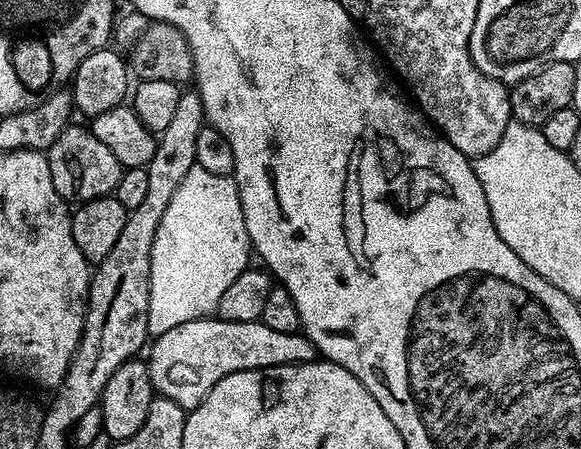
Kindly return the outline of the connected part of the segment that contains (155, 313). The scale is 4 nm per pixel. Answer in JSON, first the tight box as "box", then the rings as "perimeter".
{"box":[149,166,250,337],"perimeter":[[[198,166],[192,167],[190,173],[186,173],[186,177],[182,177],[182,185],[178,185],[178,189],[174,189],[174,197],[170,197],[170,205],[166,205],[166,213],[162,213],[162,221],[158,221],[158,233],[154,233],[154,249],[150,253],[149,336],[155,337],[162,333],[167,333],[170,329],[174,329],[174,325],[186,325],[186,321],[209,318],[209,316],[215,312],[218,301],[222,301],[222,293],[226,293],[226,288],[228,288],[243,271],[248,270],[250,266],[248,255],[250,256],[250,244],[248,242],[248,234],[246,233],[246,221],[242,217],[240,191],[236,187],[235,178],[226,175],[206,173],[206,169],[202,169]]]}

